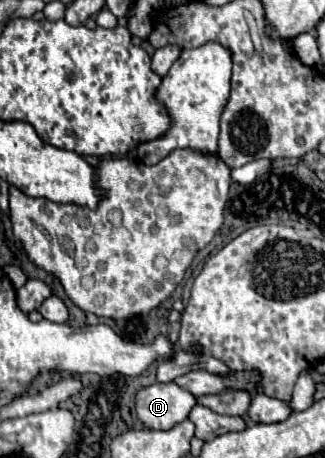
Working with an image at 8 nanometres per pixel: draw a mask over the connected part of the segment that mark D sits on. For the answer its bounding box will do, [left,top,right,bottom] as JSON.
[136,383,196,429]

